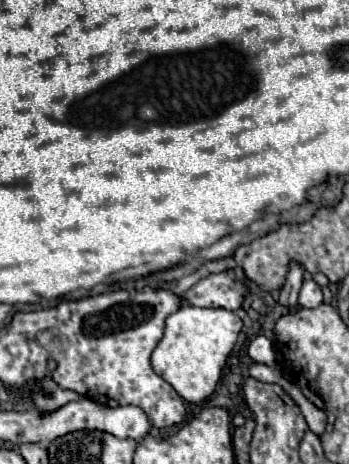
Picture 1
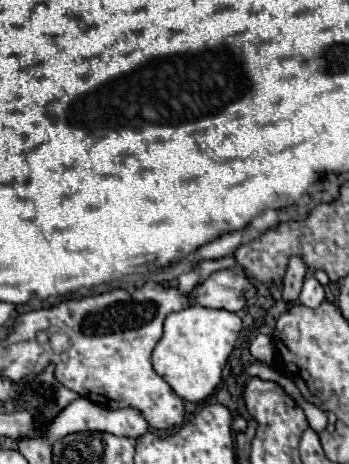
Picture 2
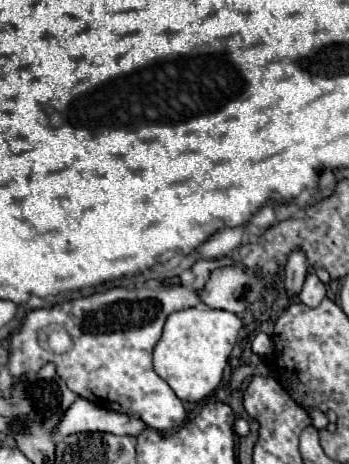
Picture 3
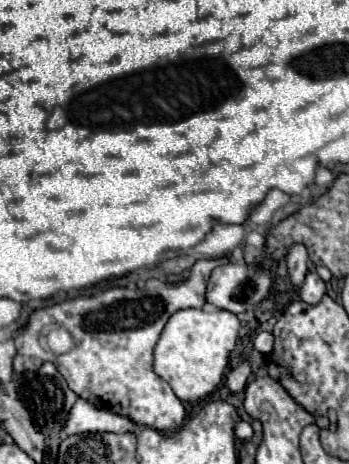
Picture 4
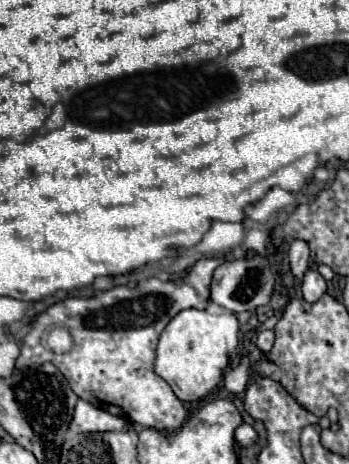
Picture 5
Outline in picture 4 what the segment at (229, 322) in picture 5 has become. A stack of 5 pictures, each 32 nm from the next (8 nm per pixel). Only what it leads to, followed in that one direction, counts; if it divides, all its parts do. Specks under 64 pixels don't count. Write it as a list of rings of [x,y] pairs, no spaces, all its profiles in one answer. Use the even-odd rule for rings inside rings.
[[[180,310],[176,312],[154,350],[154,372],[170,384],[182,402],[196,402],[208,396],[222,380],[228,366],[230,350],[236,348],[240,322],[232,312],[206,312],[206,310]]]

